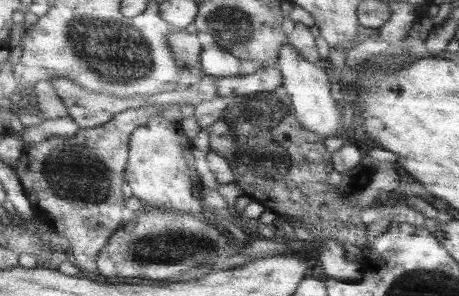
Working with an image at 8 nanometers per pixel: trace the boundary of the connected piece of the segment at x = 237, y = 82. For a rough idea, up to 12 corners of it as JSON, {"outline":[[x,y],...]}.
{"outline":[[276,64],[241,77],[218,77],[219,96],[248,97],[283,86]]}

